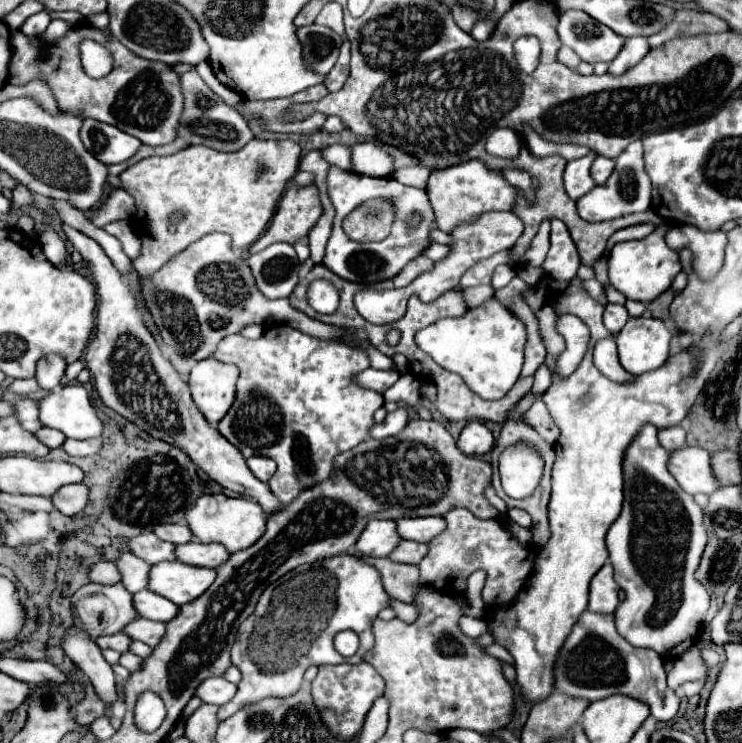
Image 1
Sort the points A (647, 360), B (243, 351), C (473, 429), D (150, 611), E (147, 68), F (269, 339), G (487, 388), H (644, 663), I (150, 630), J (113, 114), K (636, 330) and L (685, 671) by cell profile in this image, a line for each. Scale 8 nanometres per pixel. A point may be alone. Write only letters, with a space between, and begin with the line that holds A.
A K
B F
C
D
E J
G
H
I
L

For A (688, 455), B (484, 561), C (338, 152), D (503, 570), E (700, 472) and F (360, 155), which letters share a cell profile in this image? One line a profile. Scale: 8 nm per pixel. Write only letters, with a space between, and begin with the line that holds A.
A E
B D
C
F

